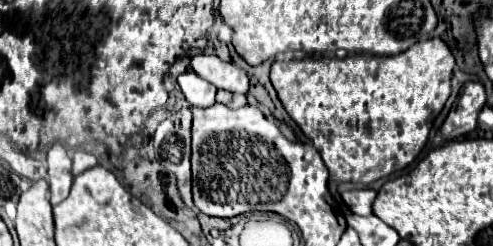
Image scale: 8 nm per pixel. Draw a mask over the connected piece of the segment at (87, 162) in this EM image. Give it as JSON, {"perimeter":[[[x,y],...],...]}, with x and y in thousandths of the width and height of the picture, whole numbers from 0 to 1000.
{"perimeter":[[[152,614],[148,622],[148,711],[160,711],[172,687],[185,687],[193,671],[197,671],[197,646],[189,630],[168,622],[168,614]]]}

